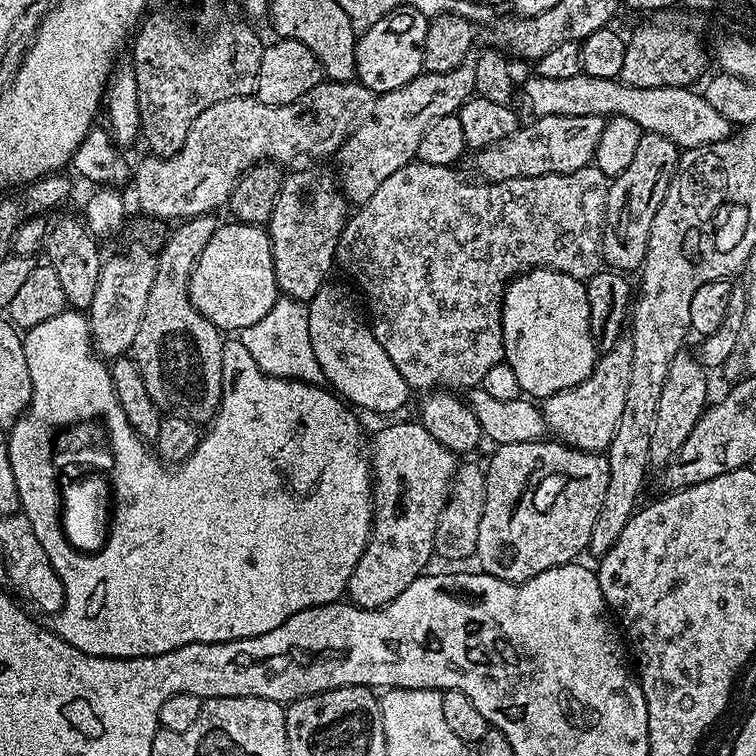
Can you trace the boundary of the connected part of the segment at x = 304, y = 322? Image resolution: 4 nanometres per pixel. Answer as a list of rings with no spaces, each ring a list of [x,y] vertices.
[[[285,296],[277,299],[270,313],[252,326],[241,329],[238,338],[252,358],[260,356],[258,366],[268,376],[298,379],[319,385],[325,381],[310,343],[309,310],[303,301]]]

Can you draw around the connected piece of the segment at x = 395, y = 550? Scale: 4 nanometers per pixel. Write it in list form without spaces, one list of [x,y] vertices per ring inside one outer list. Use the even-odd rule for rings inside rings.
[[[419,422],[412,424],[388,424],[376,437],[370,440],[370,471],[372,473],[372,533],[366,542],[366,550],[362,554],[362,558],[358,558],[358,566],[354,566],[354,574],[350,574],[350,582],[346,593],[347,599],[355,604],[358,608],[385,608],[390,602],[394,602],[394,598],[398,598],[398,594],[402,594],[402,590],[406,590],[406,586],[410,586],[410,582],[414,582],[419,576],[425,575],[427,566],[431,560],[434,560],[434,538],[438,530],[438,522],[440,515],[448,502],[448,490],[452,486],[452,480],[456,476],[458,467],[457,453],[446,450],[446,446],[442,446],[442,442],[430,434],[430,430],[426,430]]]

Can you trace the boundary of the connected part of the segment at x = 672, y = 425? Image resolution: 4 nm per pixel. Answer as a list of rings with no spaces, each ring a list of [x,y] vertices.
[[[681,350],[670,362],[670,371],[666,373],[666,382],[662,382],[662,398],[658,398],[658,414],[654,414],[654,430],[650,434],[650,458],[652,464],[663,466],[675,456],[682,442],[690,438],[690,430],[698,422],[710,403],[708,397],[708,376],[703,364],[688,350]]]

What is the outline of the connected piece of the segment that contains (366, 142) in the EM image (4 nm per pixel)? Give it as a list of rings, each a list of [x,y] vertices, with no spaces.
[[[465,62],[454,70],[446,70],[446,74],[423,71],[406,86],[379,93],[370,105],[372,116],[365,115],[353,127],[334,156],[338,183],[345,197],[353,205],[365,204],[394,170],[402,170],[402,166],[416,160],[418,142],[422,142],[426,126],[443,116],[459,113],[475,90],[474,63]]]

